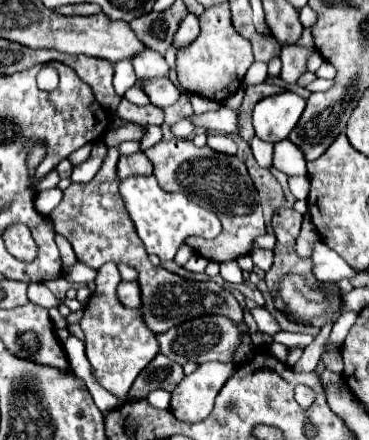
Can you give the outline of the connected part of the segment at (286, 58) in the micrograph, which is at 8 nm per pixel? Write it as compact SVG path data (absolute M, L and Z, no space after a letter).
M289 45L289 47L283 47L281 49L281 63L283 63L283 69L281 69L281 79L285 83L295 83L307 69L305 69L305 63L307 63L307 57L313 53L313 49L305 49L305 47L297 47L297 45Z

